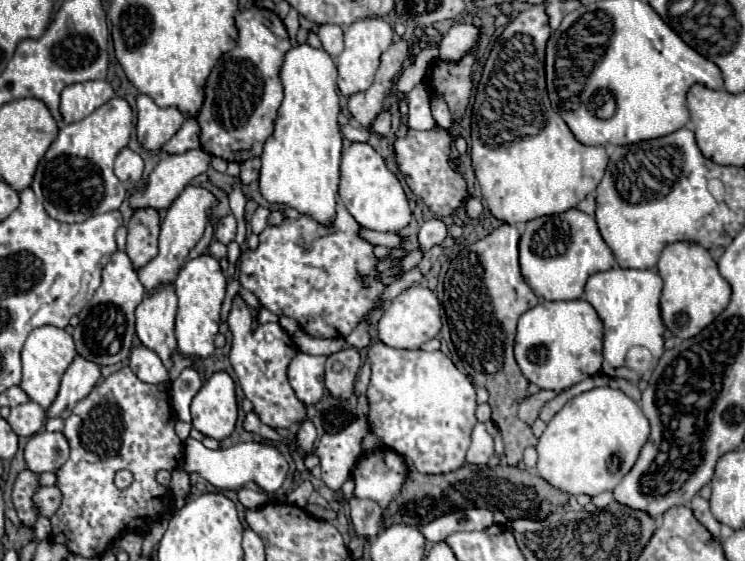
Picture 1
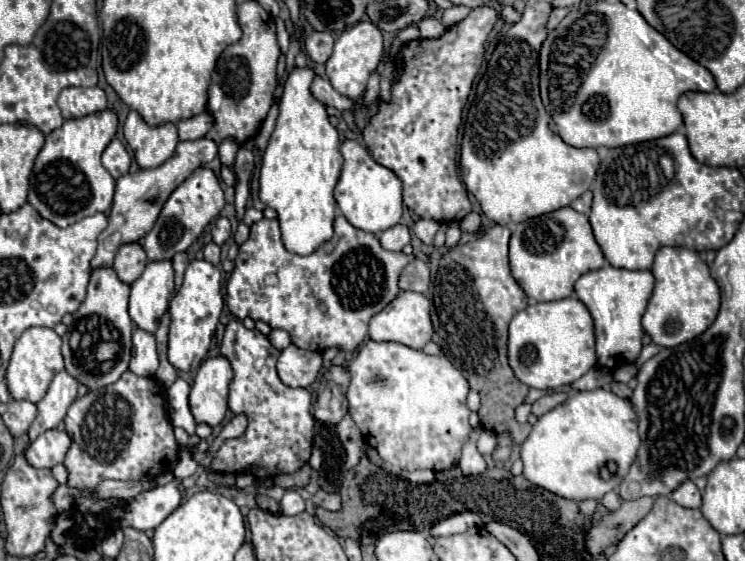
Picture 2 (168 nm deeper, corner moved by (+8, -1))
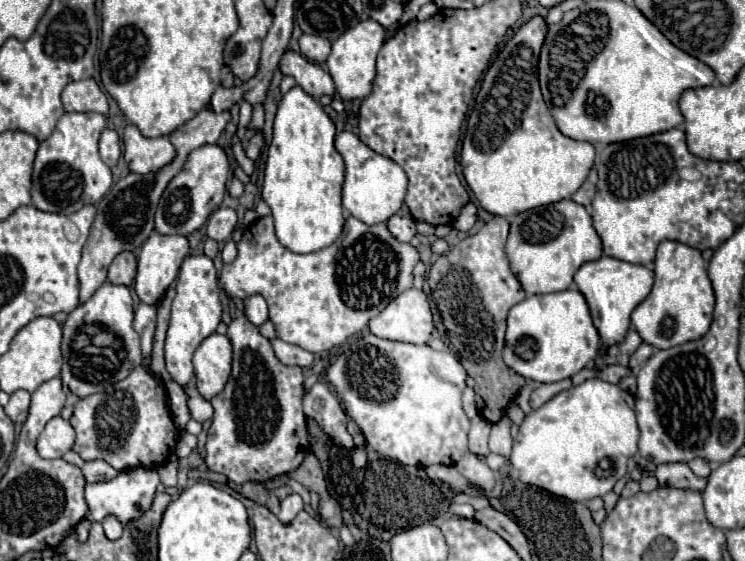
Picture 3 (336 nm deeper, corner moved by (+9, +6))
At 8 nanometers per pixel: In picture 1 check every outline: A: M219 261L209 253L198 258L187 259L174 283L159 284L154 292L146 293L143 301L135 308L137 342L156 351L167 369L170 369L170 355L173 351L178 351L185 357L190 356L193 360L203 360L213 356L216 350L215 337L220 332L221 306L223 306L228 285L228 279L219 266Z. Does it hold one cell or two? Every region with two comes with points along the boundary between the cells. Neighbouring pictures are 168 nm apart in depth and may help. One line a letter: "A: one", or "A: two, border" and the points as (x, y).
A: two, border (174, 283), (177, 309), (173, 329), (177, 350)

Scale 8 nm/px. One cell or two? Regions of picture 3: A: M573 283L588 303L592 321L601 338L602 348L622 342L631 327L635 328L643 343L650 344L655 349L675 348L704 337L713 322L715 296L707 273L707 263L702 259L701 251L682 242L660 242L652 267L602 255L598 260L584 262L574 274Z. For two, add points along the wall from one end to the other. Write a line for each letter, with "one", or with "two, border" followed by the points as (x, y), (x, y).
A: two, border (652, 267), (654, 278), (651, 290), (631, 312), (631, 326)

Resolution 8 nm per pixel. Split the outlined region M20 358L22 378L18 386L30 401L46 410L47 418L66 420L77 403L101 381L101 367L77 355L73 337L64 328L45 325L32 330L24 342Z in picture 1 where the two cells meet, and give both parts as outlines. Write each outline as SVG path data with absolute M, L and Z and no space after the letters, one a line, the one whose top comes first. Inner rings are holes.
M50 325L35 328L29 333L21 351L22 378L18 385L19 388L29 396L30 401L36 402L47 411L58 394L63 374L76 355L73 337L64 328Z
M76 355L61 379L60 388L51 406L47 408L47 418L66 420L78 402L83 400L101 379L101 367L91 361L85 361Z

